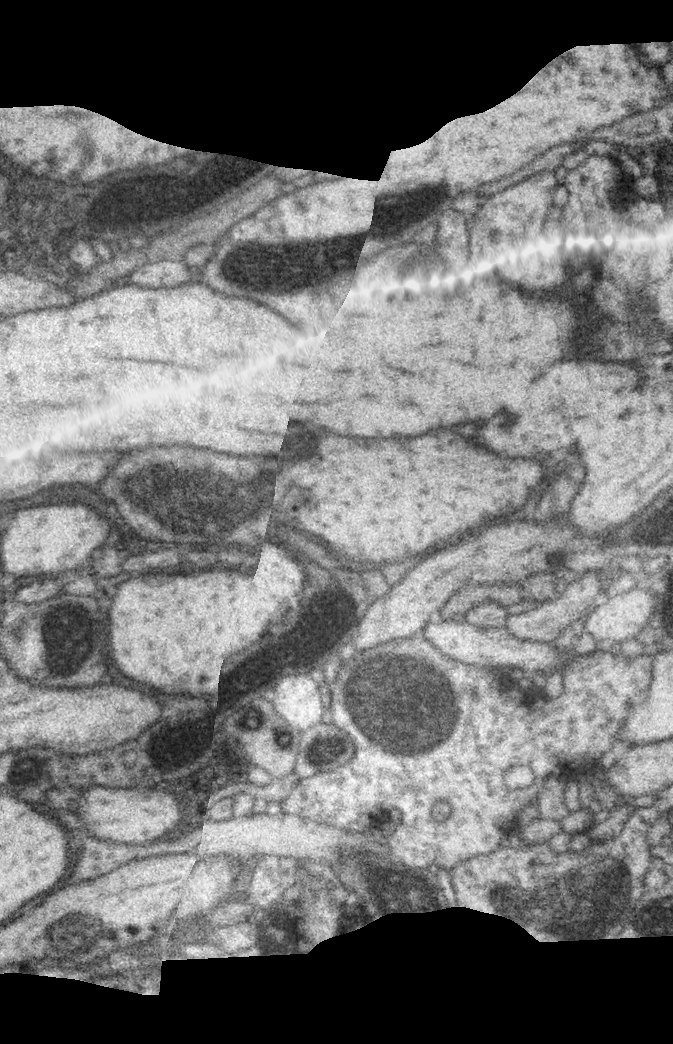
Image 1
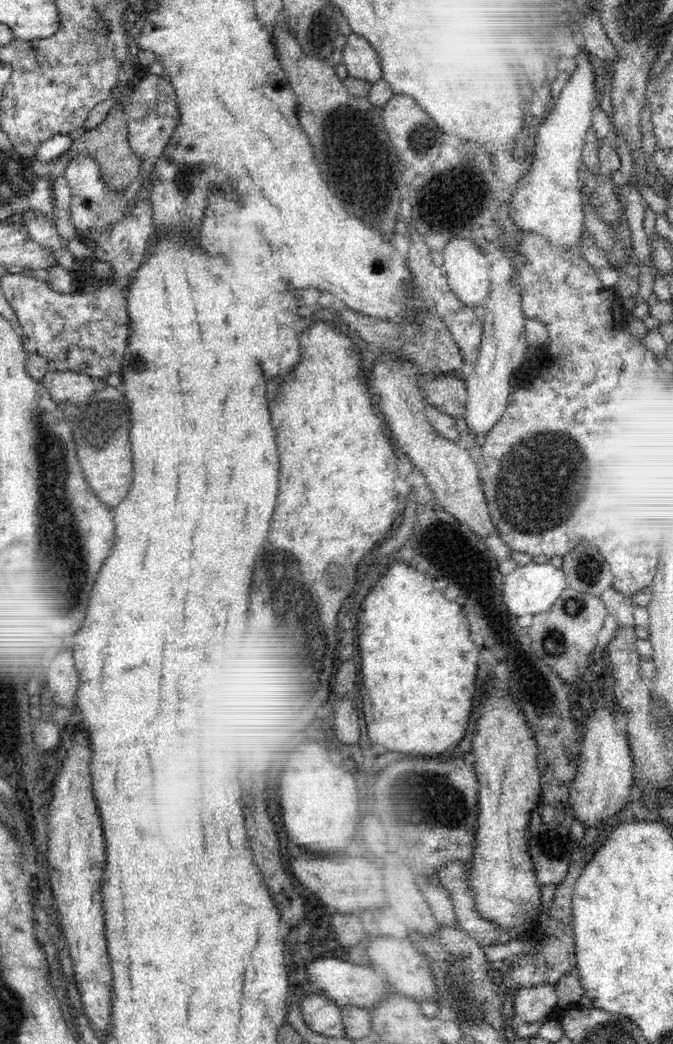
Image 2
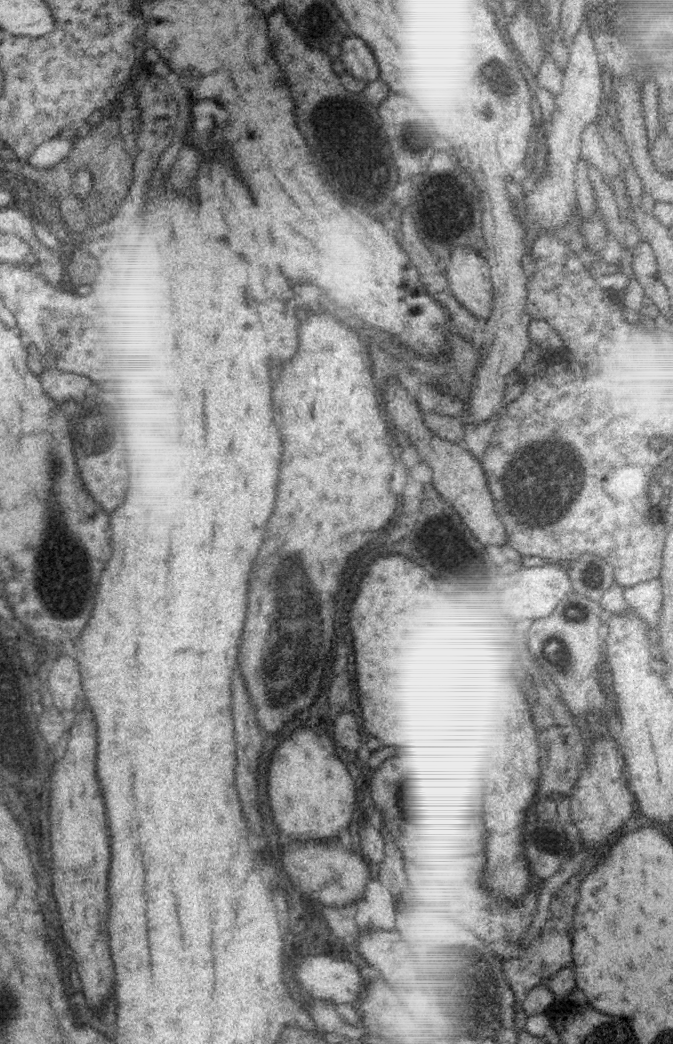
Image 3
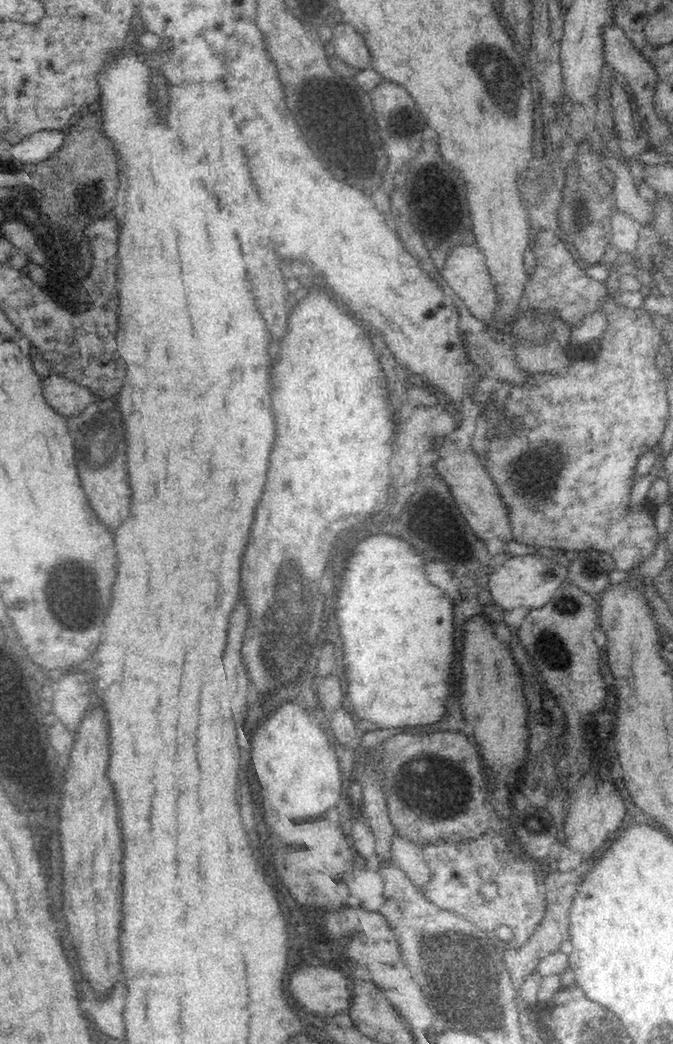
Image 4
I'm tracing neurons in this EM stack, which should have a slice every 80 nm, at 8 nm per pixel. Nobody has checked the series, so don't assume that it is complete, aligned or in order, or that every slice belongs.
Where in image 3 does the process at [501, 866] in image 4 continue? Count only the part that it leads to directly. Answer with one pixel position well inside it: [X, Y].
[502, 932]

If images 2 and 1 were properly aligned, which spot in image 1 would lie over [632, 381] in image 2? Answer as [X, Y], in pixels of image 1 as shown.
[507, 790]

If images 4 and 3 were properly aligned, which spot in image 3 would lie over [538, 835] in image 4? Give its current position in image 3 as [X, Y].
[544, 847]

